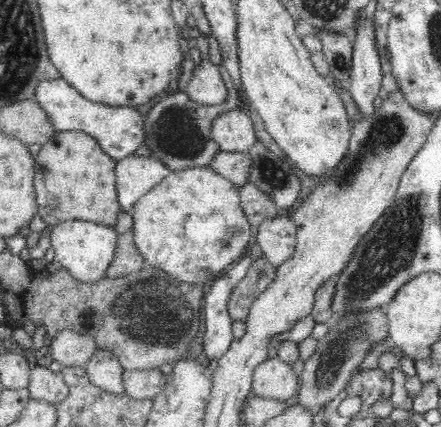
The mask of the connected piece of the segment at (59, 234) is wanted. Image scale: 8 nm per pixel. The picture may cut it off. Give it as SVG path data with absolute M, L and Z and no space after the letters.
M68 219L49 226L49 239L55 258L72 278L96 282L107 274L117 252L117 233L113 226L97 224L82 219Z

